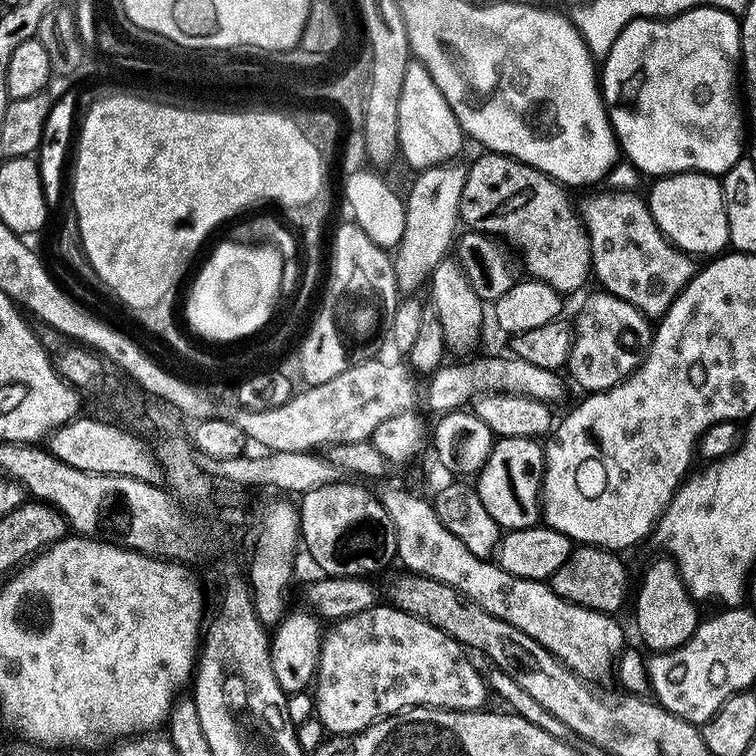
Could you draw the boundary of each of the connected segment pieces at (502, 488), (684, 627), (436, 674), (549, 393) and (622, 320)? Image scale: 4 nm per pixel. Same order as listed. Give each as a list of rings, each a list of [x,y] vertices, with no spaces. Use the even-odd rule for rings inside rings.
[[[499,437],[489,457],[474,480],[478,498],[486,506],[490,518],[498,522],[501,530],[513,532],[534,528],[542,520],[542,493],[544,490],[544,444],[539,439]]]
[[[663,558],[663,559],[664,560],[654,561],[653,564],[650,565],[649,568],[646,569],[645,572],[641,574],[640,589],[638,589],[637,592],[635,589],[635,592],[634,592],[634,600],[636,596],[636,632],[638,635],[640,635],[640,640],[645,645],[642,643],[640,644],[643,645],[643,647],[647,649],[649,653],[652,653],[652,654],[655,654],[657,652],[673,652],[674,650],[678,650],[678,648],[683,644],[685,644],[686,642],[690,642],[690,638],[694,634],[694,630],[696,629],[696,627],[698,627],[698,625],[700,625],[700,621],[702,619],[701,613],[700,614],[696,613],[696,604],[694,601],[692,601],[693,593],[690,591],[690,588],[689,588],[690,593],[688,593],[688,588],[686,585],[684,585],[687,583],[686,583],[685,577],[681,576],[680,574],[680,565],[677,564],[676,561],[671,558]]]
[[[377,603],[375,608],[367,608],[350,618],[335,621],[329,627],[332,629],[323,633],[314,681],[314,716],[324,724],[325,733],[352,736],[374,722],[396,712],[406,712],[409,708],[449,708],[455,712],[483,709],[490,698],[489,687],[481,670],[479,672],[472,665],[473,657],[460,643],[430,626],[430,622],[385,604]]]
[[[484,356],[472,364],[451,364],[446,362],[438,370],[432,373],[428,378],[428,390],[426,392],[426,402],[430,409],[436,411],[436,414],[443,414],[456,409],[461,409],[469,405],[477,394],[507,394],[534,397],[547,404],[554,404],[554,401],[560,399],[564,394],[564,384],[557,371],[543,370],[540,366],[533,366],[530,362],[518,359],[515,356],[504,358],[502,356]]]
[[[596,290],[584,300],[571,321],[572,345],[568,355],[566,372],[585,393],[605,392],[615,384],[621,384],[644,360],[644,353],[652,343],[653,325],[630,302],[609,292]]]

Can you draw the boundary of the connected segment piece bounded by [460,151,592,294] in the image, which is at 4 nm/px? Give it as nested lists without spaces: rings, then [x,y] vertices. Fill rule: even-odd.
[[[489,151],[480,155],[484,156],[478,157],[473,164],[467,165],[468,177],[466,186],[462,186],[462,202],[460,203],[461,221],[465,225],[468,223],[467,227],[473,232],[480,232],[480,222],[484,224],[492,222],[491,230],[510,232],[528,250],[528,256],[522,262],[530,262],[530,270],[534,270],[534,274],[540,274],[542,282],[554,286],[554,290],[562,294],[578,291],[592,276],[592,251],[590,250],[590,238],[580,219],[577,205],[574,200],[572,204],[571,198],[568,197],[571,196],[569,189],[559,184],[557,180],[552,180],[542,170],[521,160],[515,160],[513,156],[501,156],[499,152]],[[510,208],[514,208],[514,222],[510,222],[512,214],[504,218],[494,218],[496,214],[502,214]]]

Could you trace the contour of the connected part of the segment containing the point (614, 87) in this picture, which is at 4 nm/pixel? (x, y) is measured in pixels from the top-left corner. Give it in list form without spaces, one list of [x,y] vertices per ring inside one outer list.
[[[701,6],[681,12],[679,16],[631,20],[622,30],[622,34],[618,34],[618,38],[614,42],[614,46],[610,46],[607,56],[603,57],[602,71],[598,76],[600,91],[604,97],[604,106],[608,109],[612,129],[616,131],[616,142],[620,146],[620,151],[625,157],[628,155],[627,163],[648,178],[670,176],[673,172],[707,172],[709,174],[728,172],[730,166],[734,166],[734,162],[742,159],[743,152],[740,151],[744,148],[746,116],[742,111],[741,101],[740,104],[736,101],[740,71],[740,22],[733,13],[724,12],[720,8]]]

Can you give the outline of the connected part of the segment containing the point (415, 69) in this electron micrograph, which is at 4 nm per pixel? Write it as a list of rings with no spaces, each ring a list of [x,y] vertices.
[[[418,62],[409,64],[406,78],[402,78],[402,98],[398,102],[398,142],[399,155],[402,160],[404,156],[412,170],[433,168],[455,161],[466,143],[465,134],[450,102],[442,98],[442,90],[438,90],[434,78]]]

